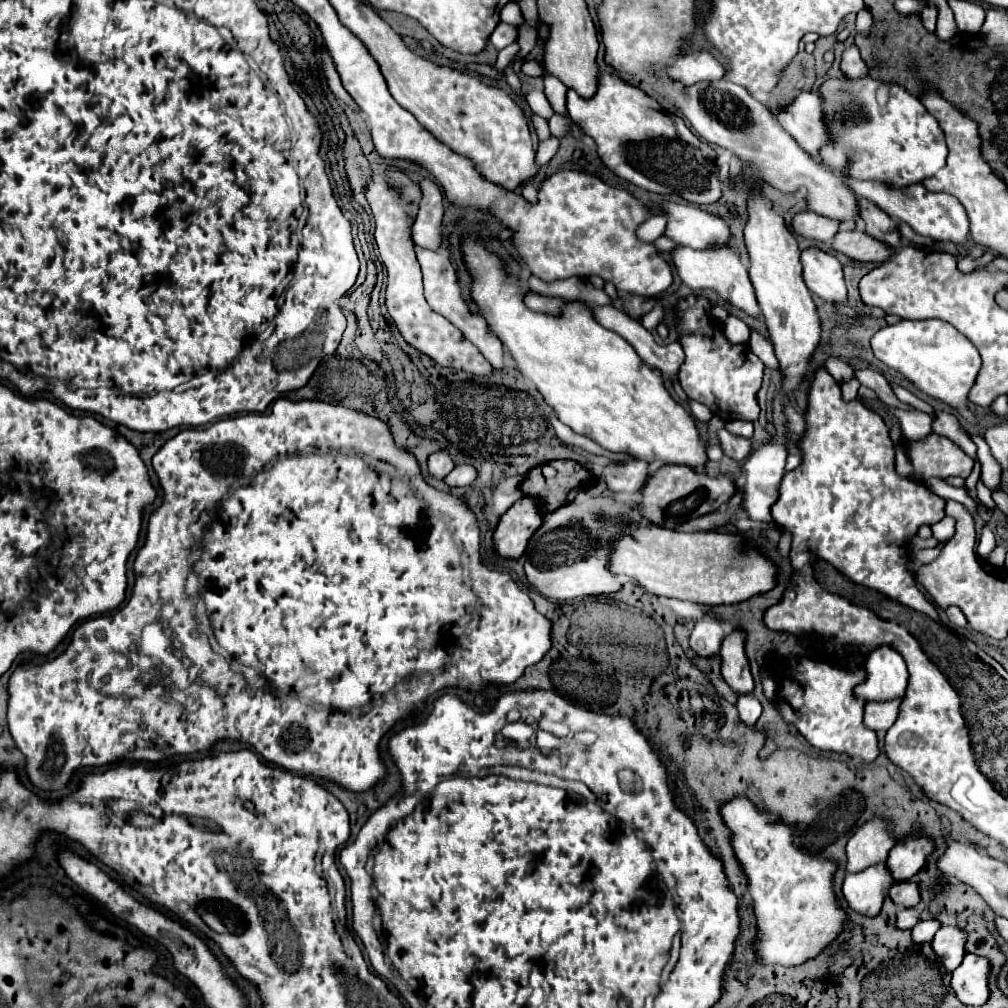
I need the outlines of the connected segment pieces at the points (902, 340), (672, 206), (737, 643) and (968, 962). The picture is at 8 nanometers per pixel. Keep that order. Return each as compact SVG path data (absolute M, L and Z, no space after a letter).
M901 320L893 326L881 328L871 338L873 354L887 364L889 368L901 372L905 378L909 378L923 394L937 398L955 410L971 422L975 422L973 414L967 408L967 394L977 378L977 372L981 368L981 356L973 342L965 338L959 330L955 330L945 320Z
M663 202L661 214L667 218L665 236L669 236L677 244L691 248L707 248L733 242L731 232L721 218L693 204Z
M731 630L721 642L721 674L737 694L753 692L753 676L745 656L745 630Z
M965 954L959 968L953 972L951 986L963 1004L981 1006L989 998L991 962L977 954Z

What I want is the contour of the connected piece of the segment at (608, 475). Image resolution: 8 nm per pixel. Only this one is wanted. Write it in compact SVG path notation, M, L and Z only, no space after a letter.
M641 460L611 464L603 470L603 478L611 492L637 494L637 492L641 492L641 486L645 486L645 482L649 478L649 464L641 462Z

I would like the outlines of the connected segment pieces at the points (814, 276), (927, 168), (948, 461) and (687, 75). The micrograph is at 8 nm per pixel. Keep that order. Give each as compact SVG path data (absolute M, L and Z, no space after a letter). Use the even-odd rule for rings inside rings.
M805 248L801 252L801 264L803 280L811 292L819 294L829 304L847 300L843 266L837 256L819 248Z
M863 78L857 82L827 80L821 86L824 120L831 132L833 146L825 146L821 156L835 170L843 170L849 164L849 174L859 180L879 180L895 188L903 188L915 182L923 182L935 176L947 158L947 144L943 132L925 106L901 86L891 84L889 100L879 104L875 98L877 80ZM857 111L865 118L857 118L850 112Z
M939 434L921 440L921 454L911 454L911 464L915 478L923 482L933 476L967 478L973 470L973 460L955 442Z
M695 50L693 54L673 62L665 70L665 74L681 82L683 86L693 86L701 80L721 80L725 76L725 68L713 58L713 54L705 50Z

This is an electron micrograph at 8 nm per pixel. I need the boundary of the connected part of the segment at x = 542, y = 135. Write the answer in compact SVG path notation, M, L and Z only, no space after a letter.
M532 114L530 124L534 127L539 140L546 140L550 137L550 129L547 120Z

